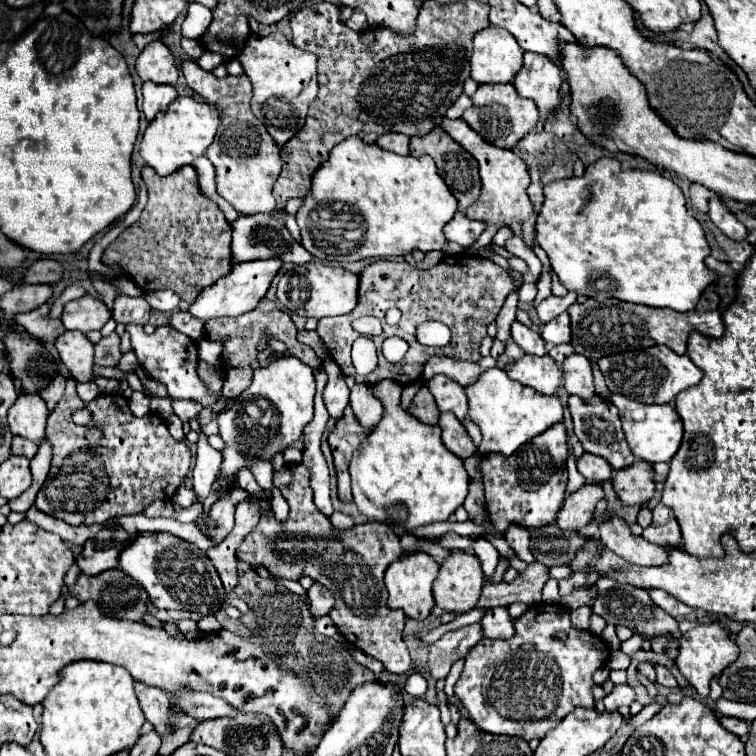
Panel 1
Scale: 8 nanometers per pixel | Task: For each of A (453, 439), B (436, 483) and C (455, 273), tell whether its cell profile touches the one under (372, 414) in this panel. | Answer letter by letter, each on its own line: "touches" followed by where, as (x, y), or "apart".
A: apart
B: touches (382, 406)
C: touches (365, 384)

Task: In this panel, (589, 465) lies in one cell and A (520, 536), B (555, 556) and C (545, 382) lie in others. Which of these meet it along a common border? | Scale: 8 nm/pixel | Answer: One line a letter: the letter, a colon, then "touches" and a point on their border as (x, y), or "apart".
A: apart
B: apart
C: apart

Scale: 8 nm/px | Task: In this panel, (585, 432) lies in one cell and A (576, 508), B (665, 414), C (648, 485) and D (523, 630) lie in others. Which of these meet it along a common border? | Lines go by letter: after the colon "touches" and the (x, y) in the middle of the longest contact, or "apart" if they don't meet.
A: apart
B: touches (623, 429)
C: touches (626, 466)
D: apart

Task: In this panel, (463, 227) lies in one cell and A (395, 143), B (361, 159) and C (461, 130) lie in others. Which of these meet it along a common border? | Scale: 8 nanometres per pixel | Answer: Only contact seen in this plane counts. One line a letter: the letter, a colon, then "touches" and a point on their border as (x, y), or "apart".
A: apart
B: touches (446, 224)
C: touches (475, 219)

